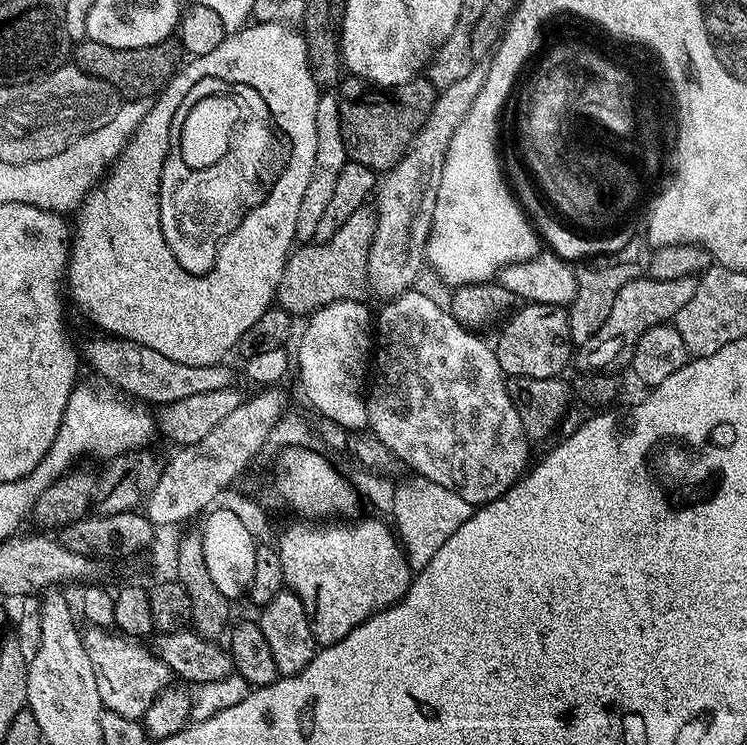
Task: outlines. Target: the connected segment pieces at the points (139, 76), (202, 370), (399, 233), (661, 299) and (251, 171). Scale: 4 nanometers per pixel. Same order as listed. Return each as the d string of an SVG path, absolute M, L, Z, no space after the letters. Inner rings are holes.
M85 38L75 45L74 56L75 52L74 63L77 68L106 81L125 101L155 97L169 84L182 64L182 59L180 60L182 49L179 39L176 38L163 40L154 46L142 46L130 50L102 46L102 42Z
M111 334L96 335L100 336L92 336L84 345L79 345L78 352L83 363L85 360L98 375L121 388L118 390L125 397L135 398L137 401L145 400L140 401L145 405L163 406L170 402L182 402L182 398L194 398L194 394L206 394L210 390L226 390L237 383L236 372L228 362L186 366L182 362L166 358L166 354L158 354L158 350L150 350L150 346L142 346L133 340Z
M473 66L466 78L454 82L454 86L443 89L437 95L430 110L430 118L426 118L422 130L418 130L406 154L389 172L383 173L379 181L374 193L376 229L368 255L368 287L383 298L401 296L409 291L415 285L412 283L420 272L420 263L425 263L438 186L442 186L442 166L446 162L446 152L450 150L454 132L458 126L462 126L462 118L470 114L470 106L474 106L478 90L482 90L484 73L483 67Z
M695 275L673 278L669 281L656 281L649 278L641 278L634 282L626 282L622 290L618 290L618 298L614 298L614 306L610 306L610 314L606 314L606 322L590 338L590 342L579 345L574 352L574 364L580 372L598 372L607 369L607 364L612 364L620 355L625 355L626 350L631 349L636 340L650 326L658 326L675 321L678 310L694 298L697 277Z
M268 112L266 126L262 126L260 132L252 134L250 146L246 146L242 154L238 132L232 136L234 144L226 144L218 158L208 158L210 162L188 164L178 154L168 154L164 172L160 175L160 222L171 226L176 220L180 227L180 237L173 239L171 246L186 271L197 274L209 272L216 261L216 249L219 248L220 241L240 225L251 208L257 208L268 196L278 175L276 136L278 140L277 129Z

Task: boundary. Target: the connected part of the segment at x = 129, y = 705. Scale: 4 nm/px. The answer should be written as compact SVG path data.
M91 626L83 629L86 654L90 654L90 662L94 666L94 678L98 682L98 694L101 705L114 714L122 714L122 718L143 721L146 710L154 702L154 698L163 689L169 687L170 673L168 667L160 661L159 656L153 656L147 647L142 648L141 643L129 642L125 637L107 628L94 628Z

